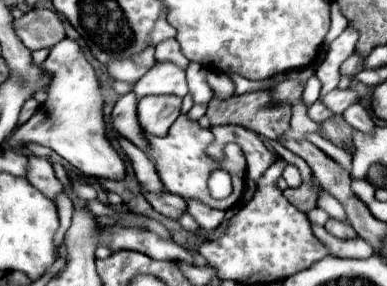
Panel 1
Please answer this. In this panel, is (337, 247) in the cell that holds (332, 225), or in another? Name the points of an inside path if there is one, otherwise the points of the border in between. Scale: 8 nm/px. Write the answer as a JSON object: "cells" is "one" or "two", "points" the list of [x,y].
{"cells":"two","points":[[324,226],[329,234],[332,234],[334,237],[337,237],[338,239],[354,239],[357,236],[357,234]]}

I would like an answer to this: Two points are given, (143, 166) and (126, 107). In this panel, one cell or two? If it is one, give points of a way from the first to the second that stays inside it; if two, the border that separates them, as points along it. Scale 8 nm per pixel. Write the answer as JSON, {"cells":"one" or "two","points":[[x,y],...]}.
{"cells":"two","points":[[118,137],[126,138],[128,141],[131,141],[134,145],[137,145],[140,149],[145,150]]}

